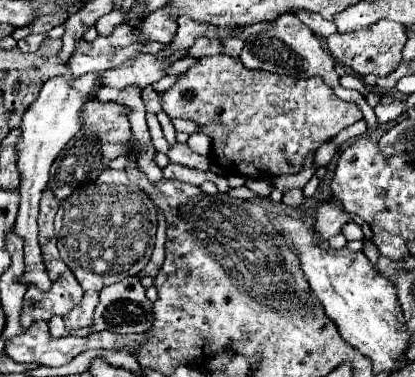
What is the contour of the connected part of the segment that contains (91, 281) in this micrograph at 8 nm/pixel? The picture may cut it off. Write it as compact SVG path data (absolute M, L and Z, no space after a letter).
M106 169L96 181L74 189L72 195L60 203L54 225L58 243L70 243L70 269L86 291L82 303L63 317L64 324L68 330L90 327L100 289L138 275L150 261L156 241L154 203L128 179L126 171Z

